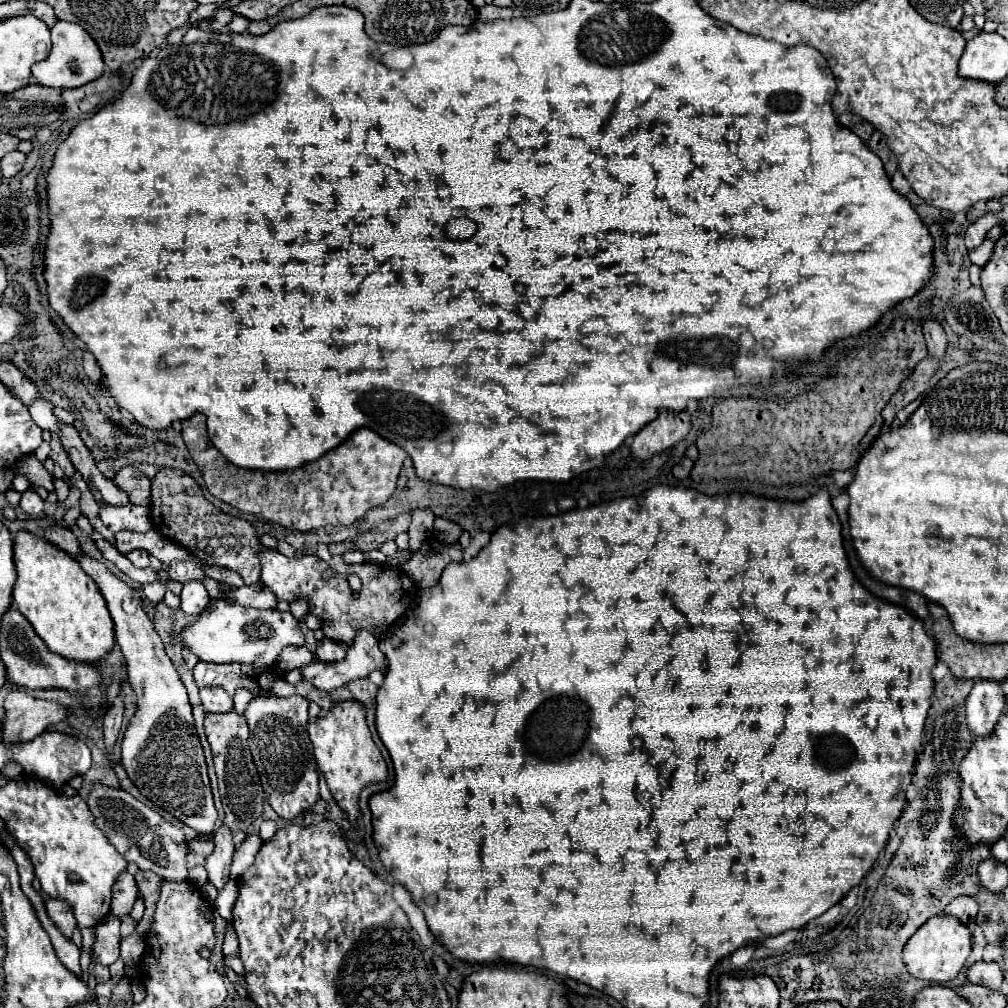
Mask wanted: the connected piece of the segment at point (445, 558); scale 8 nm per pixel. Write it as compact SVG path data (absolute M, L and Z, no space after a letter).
M458 543L448 545L444 549L440 549L438 553L428 553L426 557L412 557L404 571L408 573L408 577L412 577L412 581L418 587L434 587L444 571L446 565L450 563L460 563L462 561L462 549Z

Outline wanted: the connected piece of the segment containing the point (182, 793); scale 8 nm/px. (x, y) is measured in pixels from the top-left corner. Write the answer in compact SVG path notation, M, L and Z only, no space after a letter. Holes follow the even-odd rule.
M86 553L76 555L76 561L96 581L108 603L108 611L116 625L116 643L128 663L128 681L138 697L138 709L122 739L122 767L146 799L198 833L210 835L216 825L216 807L202 745L192 719L192 707L184 683L164 653L164 645L154 631L150 617L142 609L142 597L136 587L118 579L102 561L96 561ZM126 599L130 599L130 611L122 607Z

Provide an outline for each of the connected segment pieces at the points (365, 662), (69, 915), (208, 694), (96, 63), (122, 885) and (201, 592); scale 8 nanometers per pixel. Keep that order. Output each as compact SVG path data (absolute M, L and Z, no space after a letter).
M360 633L360 637L356 637L356 645L348 649L344 661L338 661L336 665L322 665L322 661L312 661L300 671L304 675L304 681L310 681L322 691L332 691L348 685L354 679L368 677L374 669L384 671L386 657L378 649L376 637L370 633Z
M46 899L46 911L48 911L48 917L54 921L54 925L66 935L66 937L72 937L72 931L76 929L76 919L74 919L74 913L70 909L70 905L62 899Z
M204 687L200 689L200 699L206 713L228 713L232 709L232 697L228 697L224 689Z
M56 21L56 25L50 31L52 31L52 49L48 57L32 65L32 77L38 85L54 89L76 89L102 75L104 61L100 57L100 49L96 49L96 43L92 41L92 37L88 37L88 33L84 33L80 25L68 21Z
M128 871L120 873L112 887L112 913L120 919L126 917L130 913L136 897L138 897L138 887L136 887L134 877Z
M190 581L182 587L182 611L188 615L198 615L206 609L206 605L210 603L210 597L206 593L206 587L200 581Z

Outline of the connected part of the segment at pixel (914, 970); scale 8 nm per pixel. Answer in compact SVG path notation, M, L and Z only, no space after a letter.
M936 915L930 917L904 945L902 961L910 975L930 981L930 983L948 983L956 979L956 975L966 965L966 959L970 955L970 929L966 925L960 925L954 917L948 915Z

